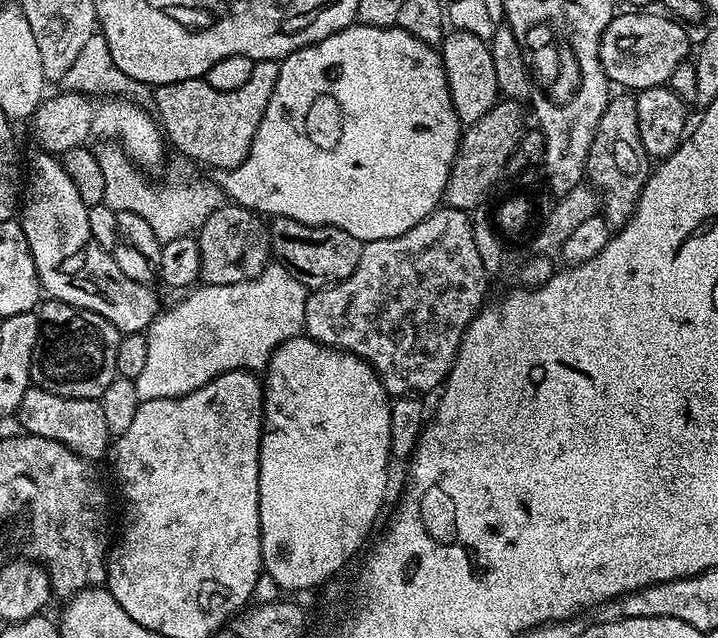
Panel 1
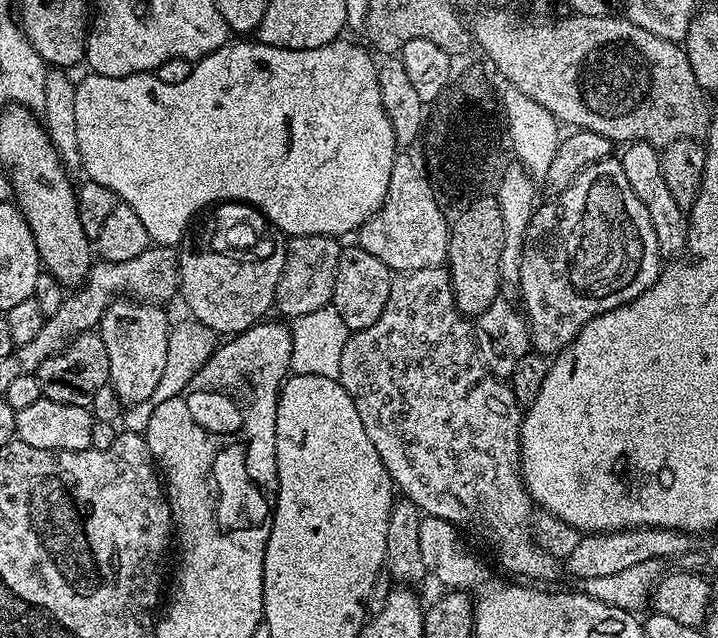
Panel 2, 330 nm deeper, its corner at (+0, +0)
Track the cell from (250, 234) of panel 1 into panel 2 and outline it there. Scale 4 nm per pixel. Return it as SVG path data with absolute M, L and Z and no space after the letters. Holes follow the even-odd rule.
M292 236L284 253L284 275L280 277L280 292L284 312L288 318L302 314L314 314L332 303L334 278L338 274L338 262L342 244L335 236Z

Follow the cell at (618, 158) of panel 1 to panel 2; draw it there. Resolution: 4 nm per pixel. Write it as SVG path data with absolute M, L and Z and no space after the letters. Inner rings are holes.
M607 158L586 166L558 196L560 213L552 204L541 203L532 215L522 250L520 267L520 300L522 311L532 333L532 348L541 354L562 351L594 318L623 304L629 304L660 276L662 257L658 250L658 234L650 223L646 206L634 194L626 170L619 159Z

